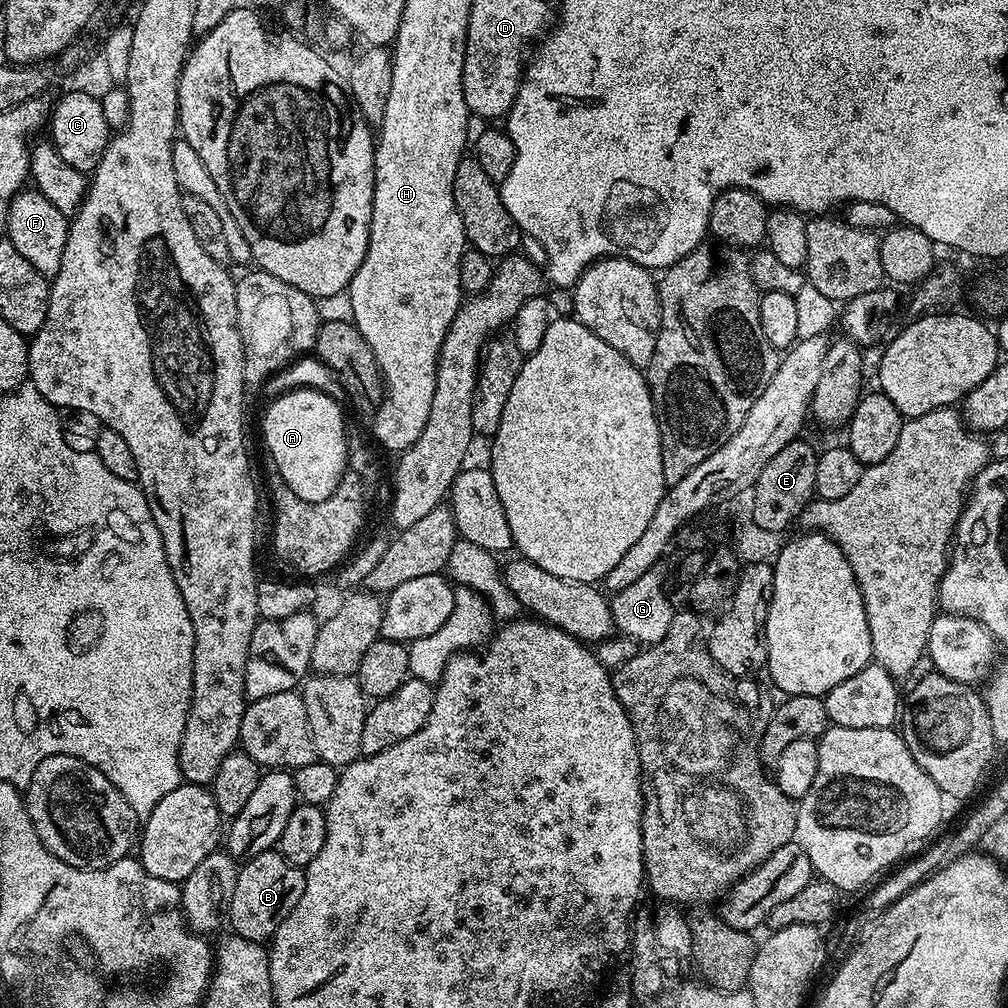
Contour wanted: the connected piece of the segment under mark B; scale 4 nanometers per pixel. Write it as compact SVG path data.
M278 850L260 852L257 856L247 857L239 865L234 882L234 898L230 898L228 903L226 920L229 925L232 923L231 931L242 937L243 940L271 941L278 926L290 914L290 910L294 910L294 906L298 906L298 898L302 898L303 889L304 869L295 868Z

